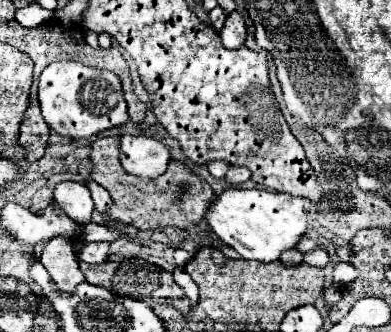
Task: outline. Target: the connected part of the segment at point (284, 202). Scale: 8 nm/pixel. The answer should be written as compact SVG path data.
M231 188L217 196L205 214L209 230L215 232L225 244L235 248L245 260L275 262L283 252L295 248L307 232L305 204L303 198L293 198L289 194L269 192L269 190L241 190Z

